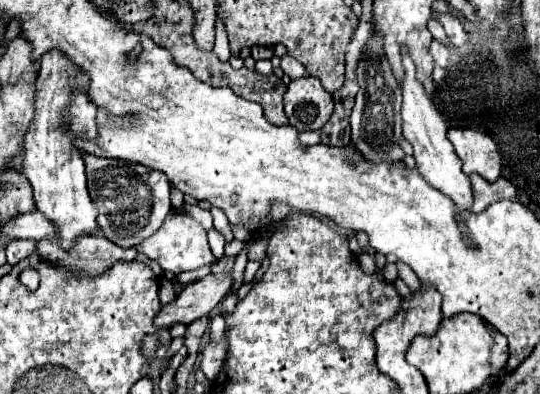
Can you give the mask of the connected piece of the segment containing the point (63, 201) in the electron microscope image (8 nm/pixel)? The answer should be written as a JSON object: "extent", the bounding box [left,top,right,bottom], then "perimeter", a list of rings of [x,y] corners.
{"extent":[25,49,97,247],"perimeter":[[[51,49],[43,53],[41,57],[41,69],[39,69],[39,79],[37,79],[37,95],[35,95],[35,117],[33,123],[29,125],[29,135],[25,135],[25,177],[29,179],[33,191],[35,191],[35,205],[39,211],[47,215],[53,223],[59,225],[59,239],[61,247],[73,247],[73,241],[79,235],[91,233],[97,229],[97,209],[93,207],[93,201],[87,191],[87,177],[85,177],[85,163],[83,163],[83,151],[75,147],[75,139],[95,139],[97,137],[97,127],[95,127],[95,115],[97,107],[95,103],[87,97],[89,89],[89,75],[73,65],[65,57],[65,53],[59,49]]]}

